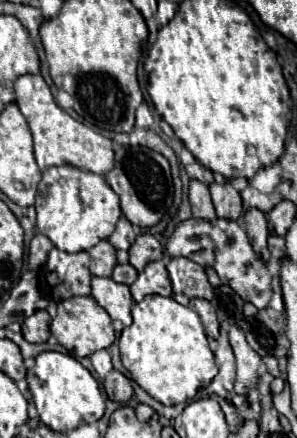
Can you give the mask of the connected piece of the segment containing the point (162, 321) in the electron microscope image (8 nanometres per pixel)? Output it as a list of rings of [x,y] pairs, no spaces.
[[[148,295],[144,301],[134,303],[132,307],[132,325],[124,327],[120,335],[120,357],[122,365],[130,371],[130,377],[156,401],[162,405],[176,405],[184,403],[196,397],[200,389],[210,385],[210,381],[216,377],[218,367],[214,363],[214,355],[208,347],[208,337],[204,333],[202,321],[196,311],[190,307],[184,307],[176,303],[172,297],[162,297],[162,295]]]

